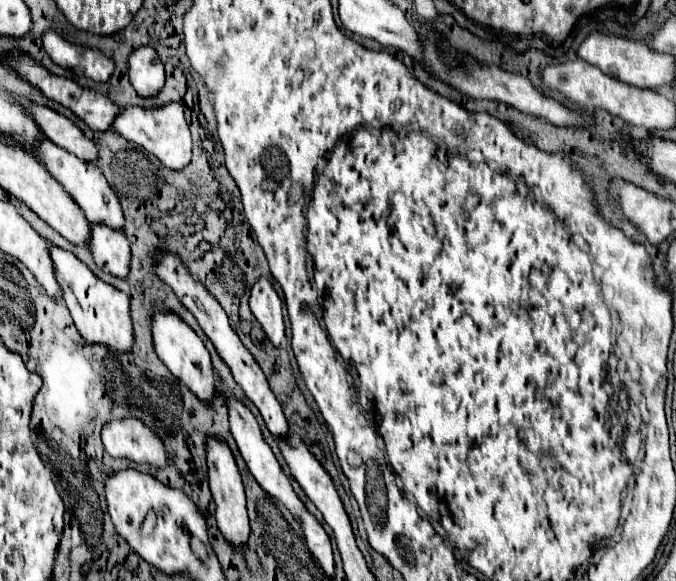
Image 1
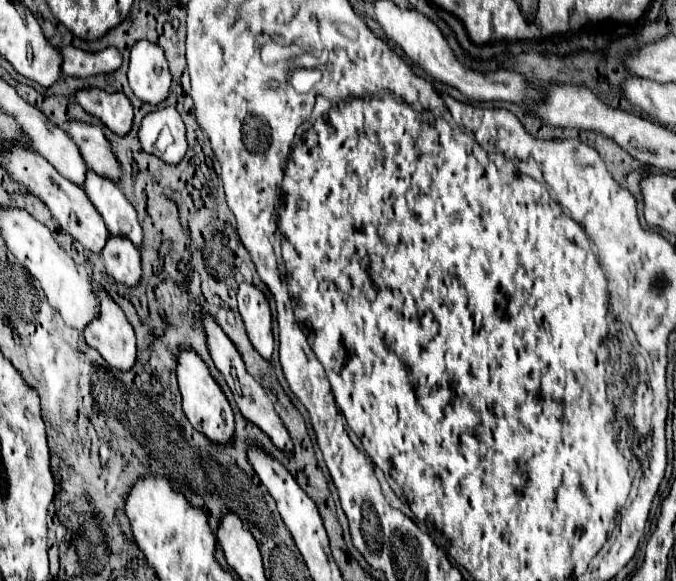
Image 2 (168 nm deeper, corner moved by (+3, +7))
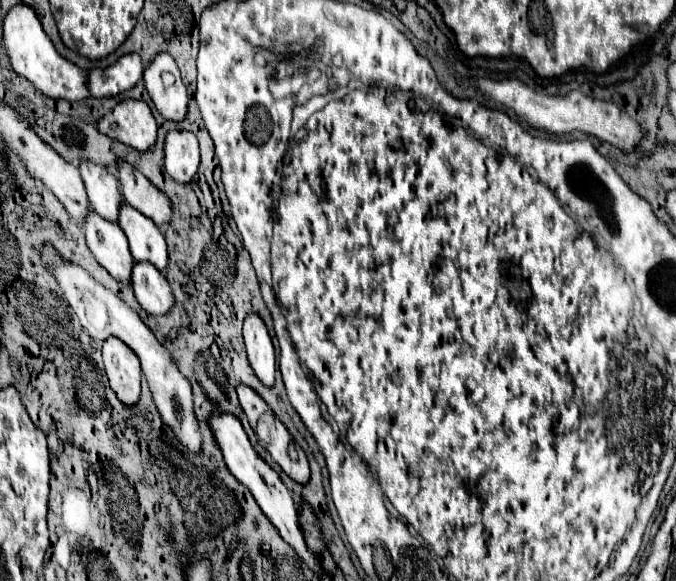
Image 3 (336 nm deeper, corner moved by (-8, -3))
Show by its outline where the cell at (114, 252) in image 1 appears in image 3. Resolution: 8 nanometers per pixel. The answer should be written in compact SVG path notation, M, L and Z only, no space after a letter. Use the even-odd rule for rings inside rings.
M135 263L131 273L131 287L139 305L149 315L165 315L173 307L173 295L163 273L151 263Z

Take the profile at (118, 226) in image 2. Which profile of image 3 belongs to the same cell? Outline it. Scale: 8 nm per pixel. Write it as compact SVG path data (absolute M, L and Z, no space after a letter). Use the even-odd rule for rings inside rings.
M123 203L119 207L119 227L129 239L129 249L135 261L149 261L159 271L167 267L167 245L165 237L153 219L141 215L131 205Z

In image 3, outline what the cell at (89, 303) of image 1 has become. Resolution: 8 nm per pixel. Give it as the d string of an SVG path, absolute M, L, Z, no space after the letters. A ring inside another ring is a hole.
M109 337L105 339L101 353L111 389L125 405L137 403L141 393L141 363L135 351L121 339Z

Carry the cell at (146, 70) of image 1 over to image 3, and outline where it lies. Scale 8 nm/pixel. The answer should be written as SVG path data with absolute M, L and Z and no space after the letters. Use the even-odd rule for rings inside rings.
M159 53L155 55L155 59L145 67L143 71L143 83L145 83L145 89L149 93L149 97L153 99L157 111L165 117L165 119L171 119L171 121L183 121L185 119L185 113L187 113L187 91L185 91L185 85L181 81L181 75L179 75L179 67L177 63L173 61L173 57L169 53ZM165 73L171 73L175 77L175 83L173 85L165 85L163 83L163 75Z

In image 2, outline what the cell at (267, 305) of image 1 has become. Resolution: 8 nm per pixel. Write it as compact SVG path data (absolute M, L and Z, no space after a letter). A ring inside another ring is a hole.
M242 283L238 291L238 311L244 321L248 339L252 341L252 347L264 359L270 359L274 351L274 337L272 337L270 305L264 293L250 283Z

